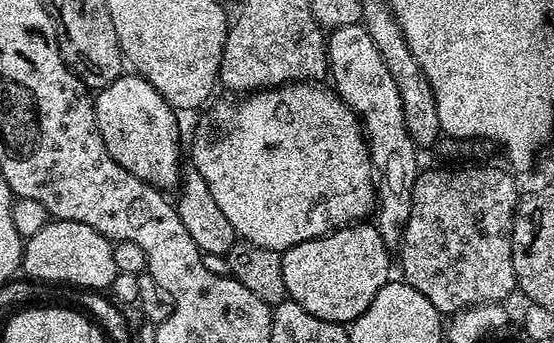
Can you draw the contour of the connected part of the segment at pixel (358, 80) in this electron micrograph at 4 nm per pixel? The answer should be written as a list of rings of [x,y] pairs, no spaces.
[[[347,25],[328,35],[328,67],[333,88],[364,124],[371,162],[377,173],[375,225],[388,249],[398,249],[412,207],[413,184],[421,170],[419,148],[415,144],[403,114],[397,84],[391,77],[382,54],[377,50],[364,25]]]

